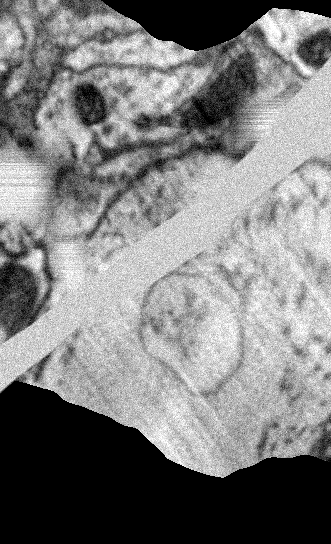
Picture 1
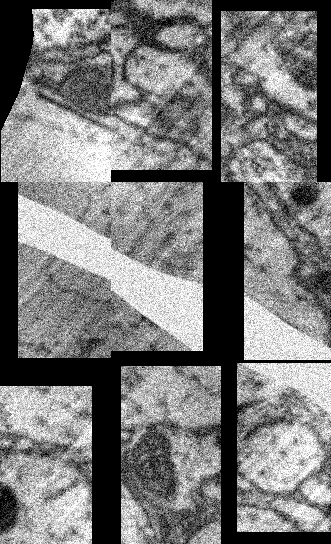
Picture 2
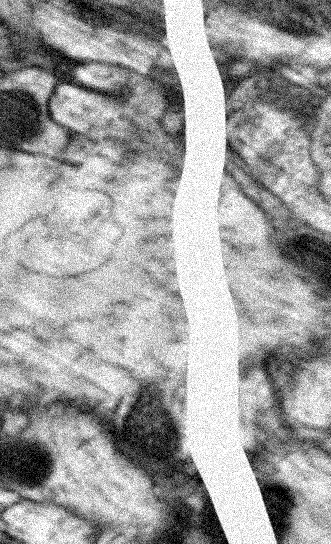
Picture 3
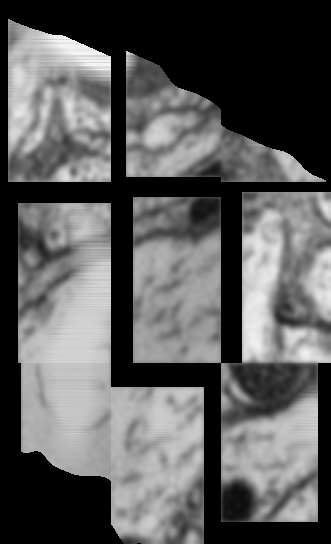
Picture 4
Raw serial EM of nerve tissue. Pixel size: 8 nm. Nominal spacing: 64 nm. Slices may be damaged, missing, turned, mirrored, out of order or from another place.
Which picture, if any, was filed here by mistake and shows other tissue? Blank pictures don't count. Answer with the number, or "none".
none

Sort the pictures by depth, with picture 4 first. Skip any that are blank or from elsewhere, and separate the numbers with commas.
4, 3, 2, 1

